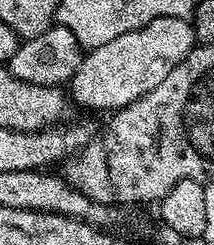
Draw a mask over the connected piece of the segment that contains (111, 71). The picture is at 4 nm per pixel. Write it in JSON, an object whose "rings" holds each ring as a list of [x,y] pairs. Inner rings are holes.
{"rings":[[[186,17],[155,18],[139,30],[119,34],[119,38],[111,38],[111,42],[103,42],[103,46],[86,51],[79,70],[73,75],[71,81],[74,96],[72,99],[74,101],[77,99],[85,108],[109,108],[108,110],[125,108],[140,96],[155,90],[155,86],[159,86],[159,82],[163,82],[163,78],[167,78],[167,74],[171,74],[171,70],[175,70],[175,66],[179,66],[179,62],[183,62],[183,58],[187,58],[187,54],[193,51],[194,47],[193,26]]]}

